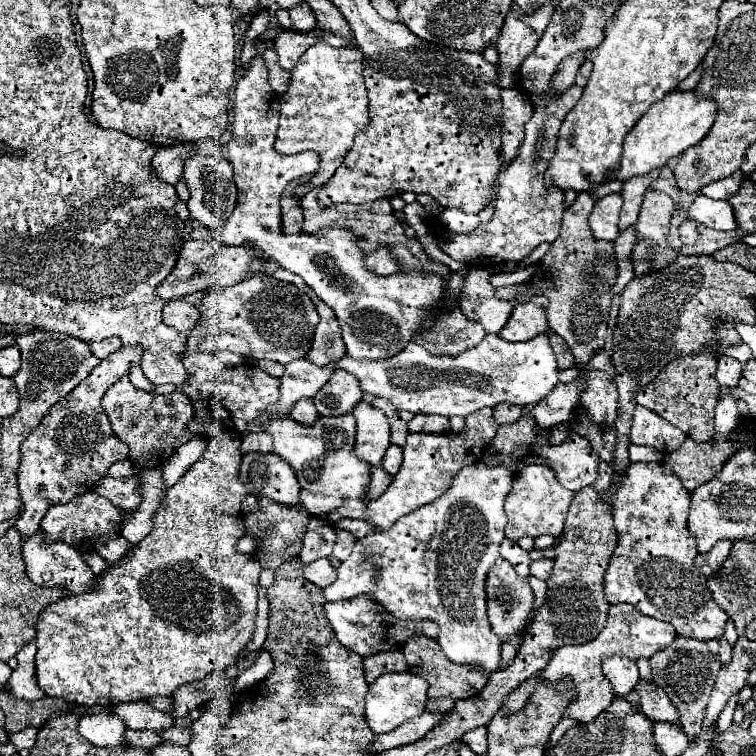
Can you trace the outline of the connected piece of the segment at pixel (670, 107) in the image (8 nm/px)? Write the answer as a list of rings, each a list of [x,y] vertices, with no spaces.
[[[695,90],[669,92],[663,100],[655,102],[625,136],[621,166],[617,172],[611,174],[611,178],[629,180],[633,176],[647,174],[653,168],[663,168],[669,158],[679,156],[681,152],[695,146],[697,142],[701,142],[701,138],[707,136],[715,122],[715,114],[717,104],[713,102],[713,98],[701,98],[695,94]]]

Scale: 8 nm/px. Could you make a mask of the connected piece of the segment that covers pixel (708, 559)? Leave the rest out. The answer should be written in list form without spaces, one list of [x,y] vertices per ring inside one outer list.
[[[717,542],[717,546],[713,546],[713,550],[709,550],[709,554],[699,554],[695,558],[695,566],[699,566],[703,576],[711,576],[721,568],[721,562],[725,562],[727,554],[731,550],[729,542]]]

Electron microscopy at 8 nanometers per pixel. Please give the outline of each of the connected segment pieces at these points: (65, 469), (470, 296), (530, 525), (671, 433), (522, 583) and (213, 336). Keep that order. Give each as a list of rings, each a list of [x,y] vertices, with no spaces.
[[[121,348],[109,354],[101,364],[97,364],[91,374],[65,398],[57,400],[41,426],[21,444],[21,466],[19,466],[19,494],[23,500],[23,514],[17,518],[15,528],[23,538],[39,532],[39,522],[47,508],[53,504],[65,504],[75,496],[93,490],[95,482],[107,476],[107,468],[113,462],[125,460],[129,448],[121,442],[101,408],[101,398],[105,390],[127,374],[129,366],[139,364],[139,348]]]
[[[483,266],[471,268],[459,296],[459,304],[467,320],[479,322],[489,334],[499,334],[511,316],[513,302],[497,298],[489,284],[489,270]]]
[[[525,466],[525,470],[515,478],[511,492],[505,498],[505,512],[507,512],[507,528],[505,534],[509,540],[519,540],[523,536],[541,536],[551,534],[559,536],[567,518],[567,510],[573,500],[573,492],[563,488],[555,478],[555,472],[549,466]]]
[[[637,406],[635,416],[633,416],[633,426],[631,426],[631,442],[633,444],[643,444],[643,446],[655,446],[657,450],[669,454],[681,446],[681,442],[687,436],[679,430],[673,428],[665,418],[659,414]]]
[[[499,558],[487,576],[485,590],[487,590],[487,614],[489,614],[493,632],[503,640],[507,640],[511,636],[521,636],[519,632],[523,632],[523,628],[527,624],[527,616],[533,608],[533,590],[529,586],[527,578],[521,578],[507,560]]]
[[[253,276],[231,288],[209,294],[201,306],[201,316],[207,322],[207,336],[201,340],[199,350],[229,350],[245,358],[265,358],[279,364],[305,358],[319,322],[311,298],[297,286],[279,282],[273,276]]]

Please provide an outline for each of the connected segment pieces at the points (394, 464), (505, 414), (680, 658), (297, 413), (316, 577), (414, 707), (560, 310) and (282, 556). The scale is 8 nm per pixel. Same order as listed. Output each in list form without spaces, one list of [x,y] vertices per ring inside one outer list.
[[[389,446],[385,458],[381,460],[381,466],[383,466],[391,476],[395,476],[395,474],[399,472],[399,468],[401,468],[401,462],[403,462],[403,450],[401,450],[399,446]]]
[[[499,404],[495,408],[495,420],[497,424],[507,424],[507,422],[517,422],[519,420],[519,410],[509,406],[509,404]]]
[[[677,636],[665,650],[659,650],[649,658],[651,662],[651,674],[653,682],[669,694],[669,700],[679,712],[681,728],[689,736],[689,740],[697,738],[701,732],[701,722],[705,718],[705,706],[709,700],[709,694],[713,690],[713,682],[717,678],[717,672],[721,668],[719,656],[711,654],[707,650],[707,642],[695,640],[695,638],[681,638]]]
[[[303,398],[295,404],[293,412],[291,412],[291,418],[303,426],[313,426],[313,422],[319,418],[317,410],[315,410],[315,404],[311,398]]]
[[[321,558],[317,562],[307,564],[303,572],[305,572],[305,578],[309,582],[313,582],[315,586],[321,586],[321,588],[329,586],[329,584],[333,584],[337,580],[337,570],[331,566],[329,558]]]
[[[389,672],[369,686],[369,692],[365,696],[365,720],[375,734],[391,732],[405,720],[423,714],[425,702],[427,702],[427,682],[423,678],[417,678],[411,672]]]
[[[579,194],[575,204],[565,210],[559,238],[551,244],[549,252],[535,264],[535,272],[529,278],[533,294],[517,298],[517,304],[531,300],[533,296],[549,298],[549,326],[559,334],[575,356],[575,366],[585,366],[597,350],[605,344],[607,318],[611,310],[611,288],[617,280],[617,258],[613,254],[613,242],[597,240],[589,230],[589,214],[595,200],[589,194]]]
[[[271,498],[259,500],[259,510],[245,516],[245,528],[247,528],[245,532],[259,540],[259,546],[253,552],[253,556],[261,562],[263,568],[277,570],[281,562],[293,558],[301,552],[309,518],[311,516],[303,506],[281,506],[279,502],[273,502]]]

